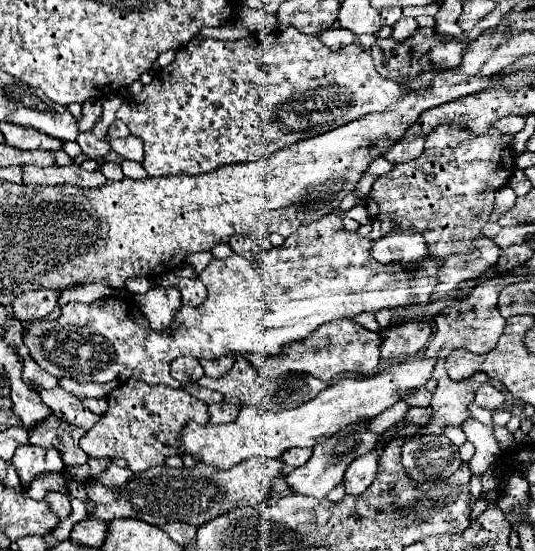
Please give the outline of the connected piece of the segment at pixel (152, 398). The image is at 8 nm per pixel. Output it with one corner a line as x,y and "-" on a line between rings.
127,380
113,388
107,396
109,410
83,436
83,450
91,458
123,458
129,470
143,472
151,466
165,466
165,458
179,454
179,434
187,422
207,424
207,404
181,388
147,386
141,380

